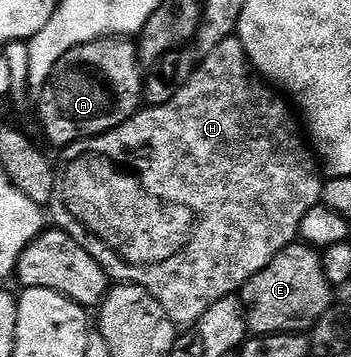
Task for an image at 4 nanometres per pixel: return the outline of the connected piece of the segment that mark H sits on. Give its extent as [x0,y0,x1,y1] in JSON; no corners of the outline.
[48,35,324,327]

